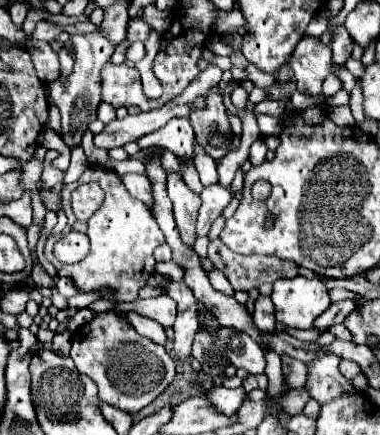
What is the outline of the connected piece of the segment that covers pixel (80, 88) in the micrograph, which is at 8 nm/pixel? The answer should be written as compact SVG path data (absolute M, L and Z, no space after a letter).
M100 32L70 34L70 42L74 44L74 52L76 52L74 70L66 80L62 80L60 86L46 86L46 92L48 92L48 100L56 104L62 114L62 140L66 142L68 148L74 148L76 144L80 144L80 138L86 132L88 124L96 120L96 110L98 104L102 102L100 70L114 54L114 44L110 44Z

